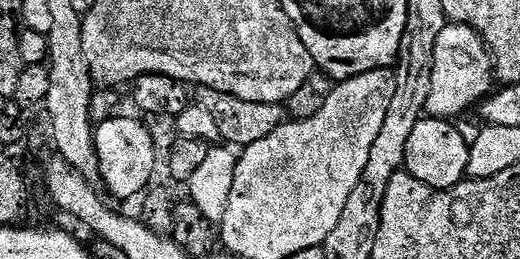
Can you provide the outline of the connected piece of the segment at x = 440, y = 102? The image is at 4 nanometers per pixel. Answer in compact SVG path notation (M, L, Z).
M449 24L437 36L437 48L435 49L435 64L431 68L431 87L429 88L429 100L426 113L432 118L458 119L458 114L463 114L467 109L478 107L483 99L492 93L493 63L491 51L487 49L483 38L473 28L458 24Z

